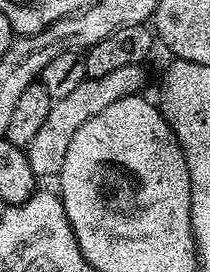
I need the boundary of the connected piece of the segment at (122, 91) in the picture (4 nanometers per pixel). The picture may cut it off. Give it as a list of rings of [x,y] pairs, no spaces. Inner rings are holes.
[[[135,63],[134,65],[125,65],[122,69],[114,69],[114,73],[106,73],[106,77],[98,77],[97,79],[86,77],[68,96],[55,100],[42,129],[38,129],[34,141],[29,143],[26,148],[28,160],[36,176],[55,176],[59,172],[66,157],[66,149],[70,145],[74,133],[79,127],[86,125],[86,121],[90,121],[90,117],[102,113],[102,109],[106,109],[106,105],[110,105],[122,97],[143,92],[145,90],[143,88],[144,69],[141,64]]]

